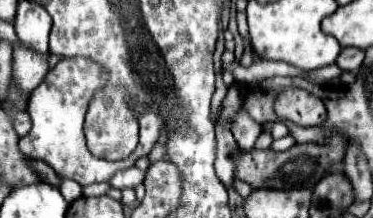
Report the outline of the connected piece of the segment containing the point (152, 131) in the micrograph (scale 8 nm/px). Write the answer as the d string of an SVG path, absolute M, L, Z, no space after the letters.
M61 59L45 79L35 87L35 91L29 97L27 103L27 113L31 115L31 131L19 139L19 149L23 155L29 159L41 159L49 163L57 175L67 177L77 181L79 185L89 185L97 181L109 181L109 177L115 171L133 167L139 157L147 157L151 147L155 145L159 131L163 127L163 119L157 113L147 111L147 107L137 105L137 117L140 125L139 145L137 149L123 161L105 161L97 159L89 153L85 145L85 135L83 135L83 119L87 113L87 105L95 93L95 89L103 83L105 73L97 63L91 63L91 59Z

